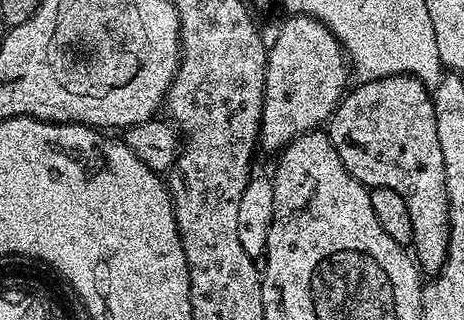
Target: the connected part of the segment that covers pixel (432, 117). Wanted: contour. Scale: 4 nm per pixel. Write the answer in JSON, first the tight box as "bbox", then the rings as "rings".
{"bbox":[328,74,448,274],"rings":[[[411,74],[384,76],[380,80],[358,82],[339,102],[330,115],[328,133],[336,156],[344,160],[344,168],[366,187],[392,188],[406,198],[412,216],[412,257],[421,273],[437,274],[448,252],[448,188],[444,188],[444,156],[436,136],[436,112],[431,91]]]}

